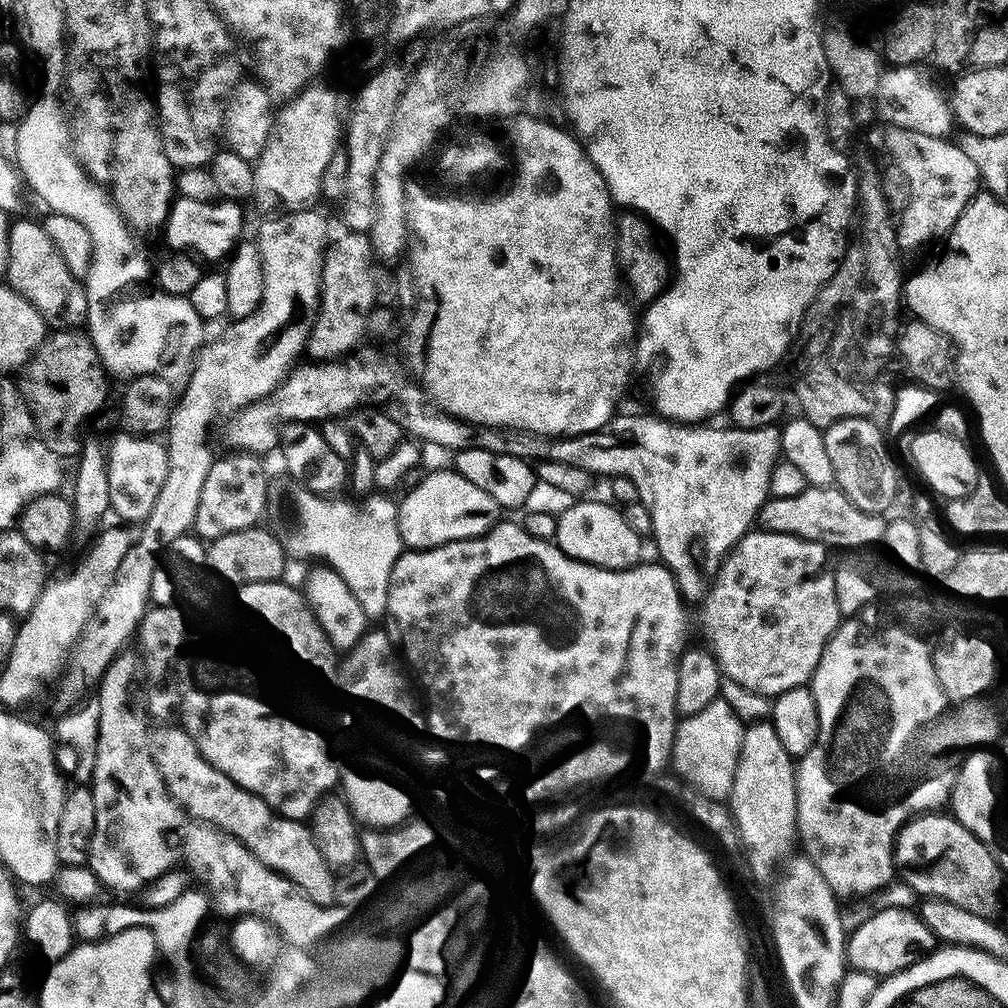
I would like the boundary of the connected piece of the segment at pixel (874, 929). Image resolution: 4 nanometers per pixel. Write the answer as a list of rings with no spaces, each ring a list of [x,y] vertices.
[[[883,907],[877,911],[848,937],[848,963],[855,971],[877,978],[896,976],[914,967],[926,954],[937,951],[935,934],[920,921],[915,911]]]

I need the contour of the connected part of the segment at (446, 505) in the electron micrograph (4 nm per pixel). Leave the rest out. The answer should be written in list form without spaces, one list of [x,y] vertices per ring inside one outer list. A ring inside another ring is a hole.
[[[455,470],[430,473],[401,502],[400,513],[398,513],[404,547],[417,552],[429,552],[431,548],[441,548],[447,544],[462,542],[463,540],[477,540],[479,536],[484,536],[490,529],[495,528],[501,516],[502,509],[486,494],[486,490],[478,490],[478,486],[474,486],[474,482],[466,482],[466,478],[462,478]]]

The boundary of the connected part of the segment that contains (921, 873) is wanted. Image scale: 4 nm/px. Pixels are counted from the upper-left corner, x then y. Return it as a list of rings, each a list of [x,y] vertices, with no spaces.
[[[951,814],[919,816],[900,831],[896,839],[896,870],[899,879],[912,887],[921,898],[950,902],[987,920],[996,920],[1004,908],[1004,900],[1000,895],[1004,892],[1006,874],[996,861],[996,852],[977,836],[970,834],[970,830],[966,830],[966,826],[959,824]]]

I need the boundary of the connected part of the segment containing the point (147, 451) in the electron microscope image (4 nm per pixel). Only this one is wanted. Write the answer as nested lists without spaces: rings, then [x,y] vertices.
[[[131,435],[111,441],[108,449],[108,494],[113,513],[117,512],[124,520],[143,522],[150,518],[150,510],[154,510],[154,502],[158,502],[158,494],[162,494],[168,473],[168,450],[151,435]]]

